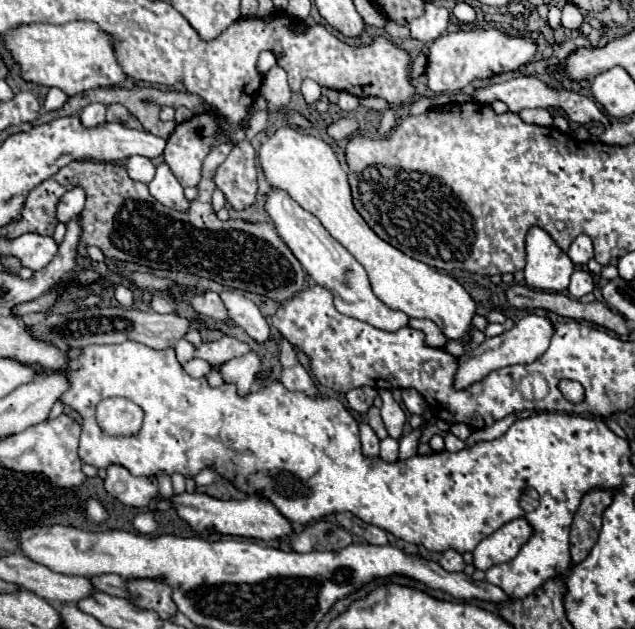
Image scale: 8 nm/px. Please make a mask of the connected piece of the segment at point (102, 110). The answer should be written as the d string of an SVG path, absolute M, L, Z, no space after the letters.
M90 103L80 111L80 121L84 127L96 127L102 125L106 119L106 105L102 103Z

